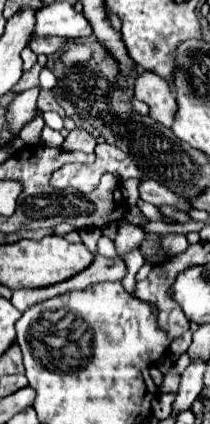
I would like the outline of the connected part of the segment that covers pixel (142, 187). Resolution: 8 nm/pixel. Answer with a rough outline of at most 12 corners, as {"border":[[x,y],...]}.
{"border":[[143,179],[139,183],[139,197],[159,205],[175,205],[189,211],[189,205],[163,185]]}

